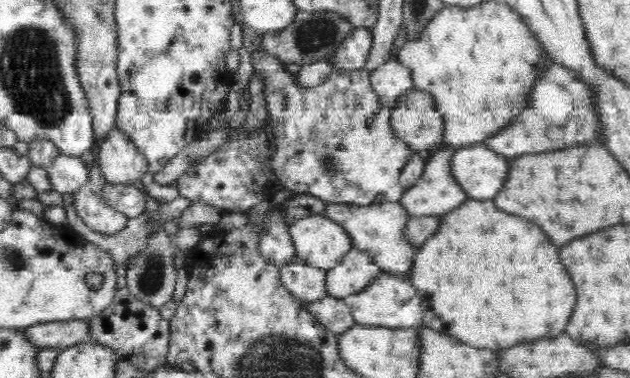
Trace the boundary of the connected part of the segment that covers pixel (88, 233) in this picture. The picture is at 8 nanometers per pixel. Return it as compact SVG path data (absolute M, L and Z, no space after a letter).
M146 187L140 188L140 191L144 193L144 208L142 208L142 212L140 212L138 216L132 216L132 218L129 218L129 223L124 230L113 235L105 235L96 232L86 226L86 223L84 223L84 221L77 215L74 208L65 205L65 209L69 216L69 228L77 232L77 234L82 235L82 237L92 245L98 246L101 250L110 253L116 261L116 264L129 266L133 260L141 257L142 254L146 254L146 250L148 250L148 246L150 246L149 242L151 241L151 238L158 231L163 230L163 221L159 220L159 212L164 205L168 204L164 200L157 200L154 198L154 196L150 194L150 190L147 190Z

